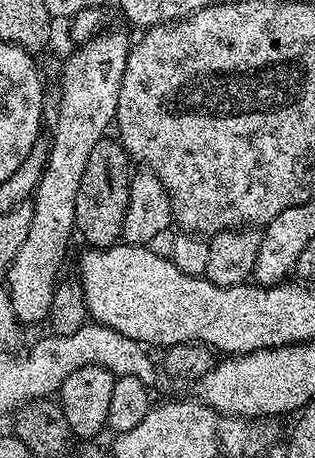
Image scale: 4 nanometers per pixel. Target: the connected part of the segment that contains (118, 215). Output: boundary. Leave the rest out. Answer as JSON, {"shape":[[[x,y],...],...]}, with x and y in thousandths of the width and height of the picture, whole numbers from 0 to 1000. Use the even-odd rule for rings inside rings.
{"shape":[[[333,295],[286,328],[286,347],[273,347],[273,376],[260,380],[260,408],[248,408],[248,434],[241,437],[241,498],[238,507],[254,509],[283,528],[295,544],[343,544],[384,524],[381,507],[387,487],[400,478],[400,452],[406,450],[406,400],[413,393],[413,345],[406,332],[378,306]]]}

